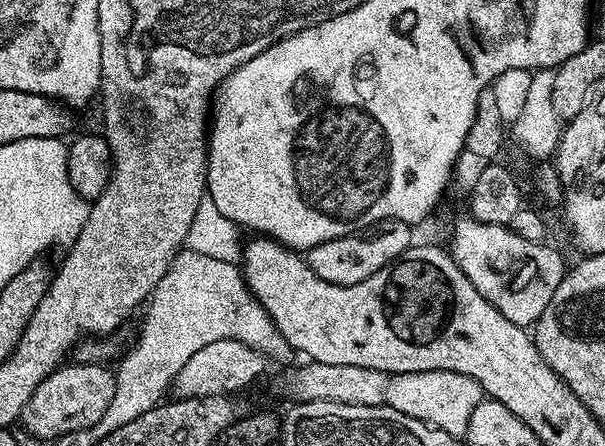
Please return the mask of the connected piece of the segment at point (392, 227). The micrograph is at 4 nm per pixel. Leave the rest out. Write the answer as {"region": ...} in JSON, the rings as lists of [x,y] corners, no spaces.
{"region":[[[383,221],[376,226],[372,235],[354,235],[331,239],[327,243],[319,243],[314,249],[308,250],[307,260],[311,271],[319,275],[319,279],[327,279],[327,283],[336,285],[354,285],[389,265],[403,251],[407,251],[415,241],[410,222]]]}

